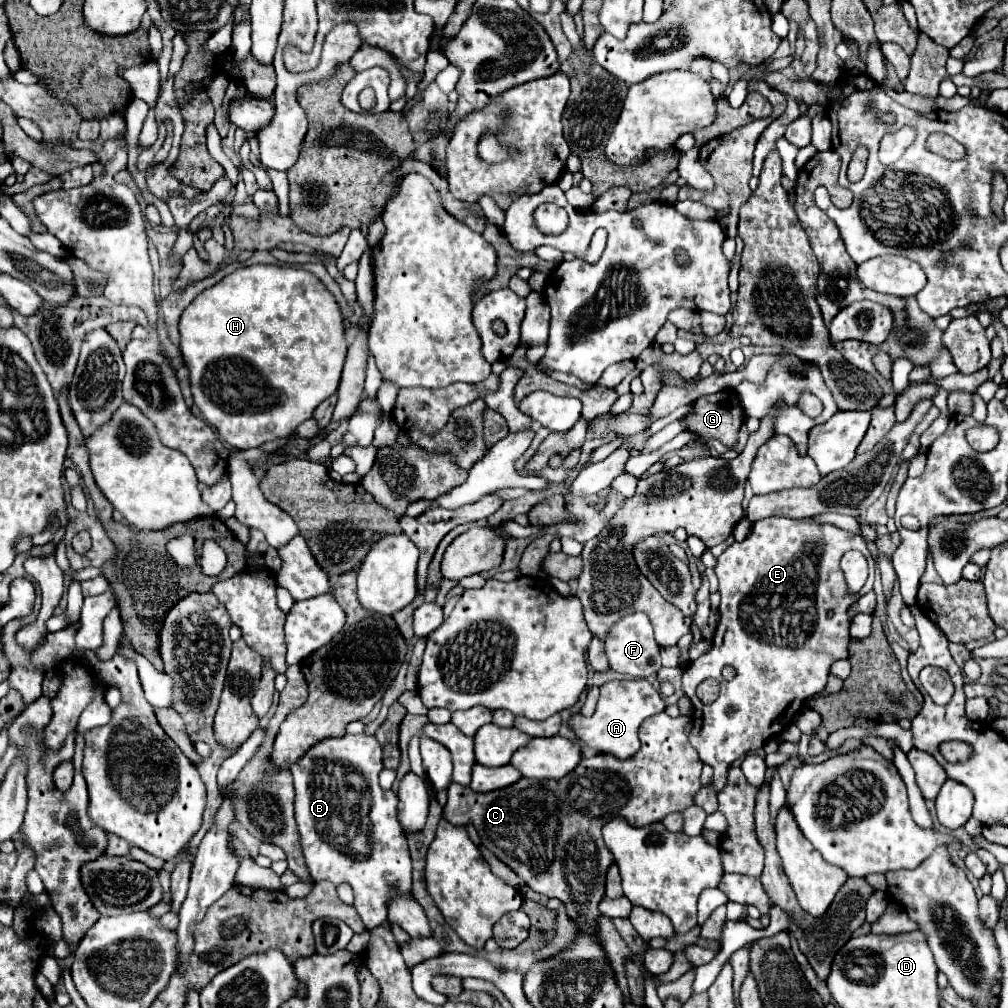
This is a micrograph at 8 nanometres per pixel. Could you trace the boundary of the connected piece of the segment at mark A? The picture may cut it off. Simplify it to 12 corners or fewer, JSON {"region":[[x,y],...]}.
{"region":[[609,680],[595,714],[569,726],[599,754],[639,750],[641,722],[665,710],[647,680]]}

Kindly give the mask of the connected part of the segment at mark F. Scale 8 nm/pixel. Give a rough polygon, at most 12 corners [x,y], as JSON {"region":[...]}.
{"region":[[643,612],[621,618],[605,638],[609,666],[629,676],[661,668]]}

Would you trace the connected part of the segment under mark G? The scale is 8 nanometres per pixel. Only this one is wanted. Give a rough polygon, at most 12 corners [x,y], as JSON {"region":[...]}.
{"region":[[735,390],[697,398],[681,418],[689,446],[735,448],[745,422]]}

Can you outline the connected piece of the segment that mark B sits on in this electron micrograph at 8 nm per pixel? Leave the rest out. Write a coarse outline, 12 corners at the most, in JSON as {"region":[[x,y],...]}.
{"region":[[375,736],[291,766],[311,878],[349,884],[367,930],[411,894]]}

